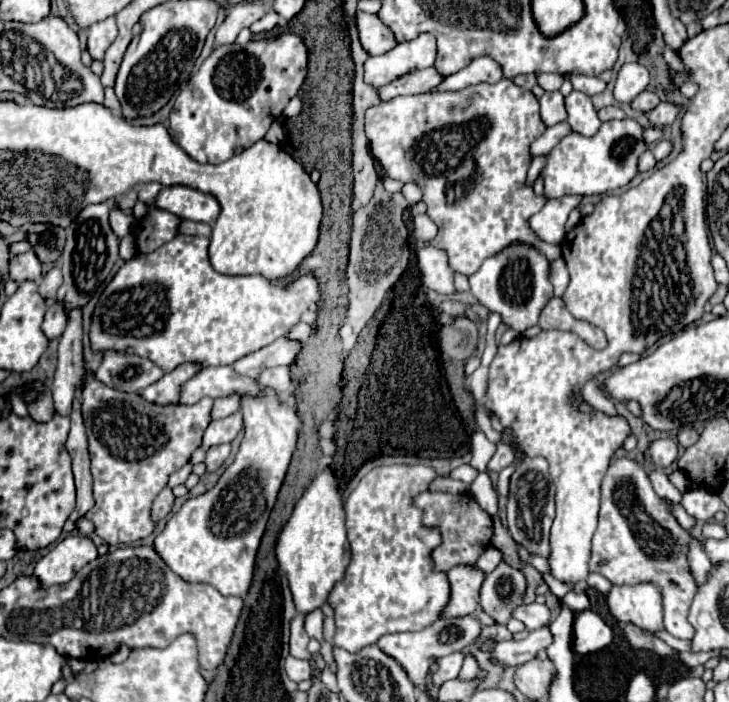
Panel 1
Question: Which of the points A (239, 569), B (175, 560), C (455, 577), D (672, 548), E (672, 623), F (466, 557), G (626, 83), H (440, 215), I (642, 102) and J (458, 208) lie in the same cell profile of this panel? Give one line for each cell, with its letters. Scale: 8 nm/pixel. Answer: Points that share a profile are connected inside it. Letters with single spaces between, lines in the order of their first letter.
A B
C
D E
F
G
H J
I

